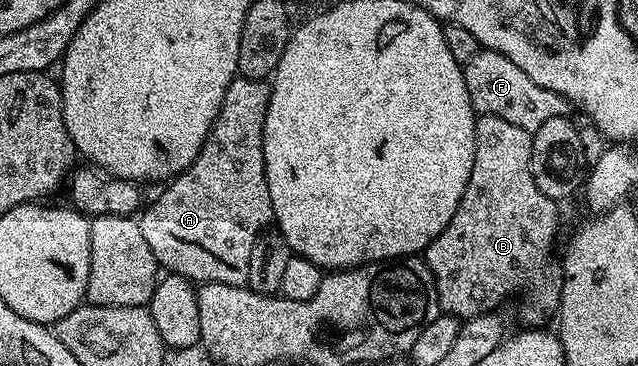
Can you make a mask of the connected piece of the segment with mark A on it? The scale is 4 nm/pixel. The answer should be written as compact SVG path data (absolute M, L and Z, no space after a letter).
M243 77L232 79L222 97L218 117L204 138L196 160L181 175L171 180L165 186L168 188L149 207L147 204L139 212L142 238L146 240L146 245L150 245L150 253L154 253L157 264L165 272L190 279L196 285L225 283L243 287L247 284L250 249L254 249L254 241L264 234L274 219L264 160L264 126L271 92L272 88L265 80Z

